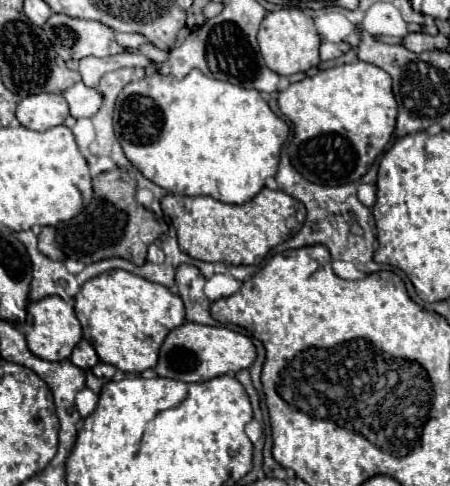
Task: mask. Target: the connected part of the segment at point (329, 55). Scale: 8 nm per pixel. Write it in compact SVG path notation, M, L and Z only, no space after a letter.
M322 43L320 45L320 59L328 61L328 59L336 59L340 55L344 55L350 49L348 43Z

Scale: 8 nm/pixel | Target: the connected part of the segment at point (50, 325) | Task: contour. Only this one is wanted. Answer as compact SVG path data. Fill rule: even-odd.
M50 295L40 301L30 303L26 309L26 321L18 323L16 327L24 329L24 337L26 337L30 351L46 361L68 359L72 349L82 339L82 327L80 327L76 313L74 313L74 307L70 303L66 303L64 299L60 299L58 295Z

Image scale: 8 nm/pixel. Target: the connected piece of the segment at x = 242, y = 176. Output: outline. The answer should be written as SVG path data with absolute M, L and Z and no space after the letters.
M192 69L184 79L154 73L128 83L116 101L114 131L128 161L168 193L208 195L222 203L246 203L264 187L268 177L276 175L280 149L288 139L290 127L272 113L258 91L218 81Z

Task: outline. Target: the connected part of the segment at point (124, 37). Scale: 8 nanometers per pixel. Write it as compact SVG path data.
M116 33L116 41L124 47L132 47L132 49L144 43L142 35L134 35L134 33Z

